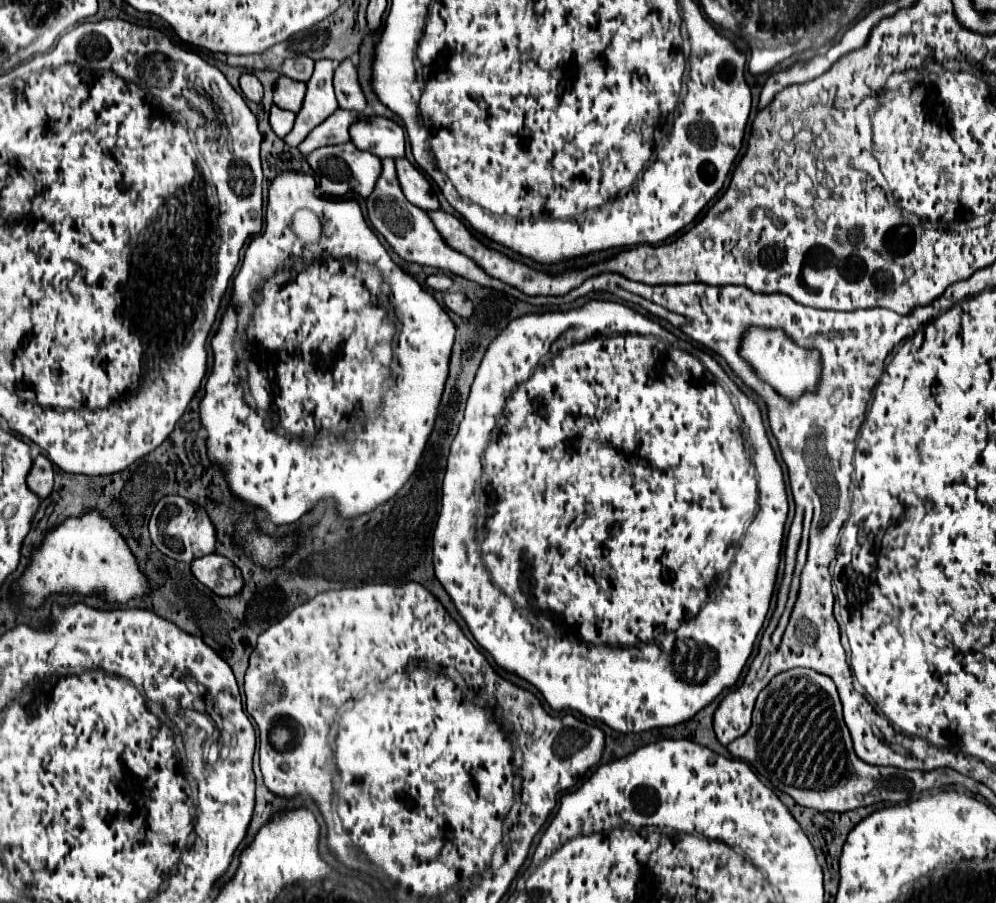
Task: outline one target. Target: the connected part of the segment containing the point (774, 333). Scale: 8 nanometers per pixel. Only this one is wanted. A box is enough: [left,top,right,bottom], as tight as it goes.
[738,326,822,400]

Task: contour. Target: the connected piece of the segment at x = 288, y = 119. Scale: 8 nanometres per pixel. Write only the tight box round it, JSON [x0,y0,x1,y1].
[270,104,296,138]

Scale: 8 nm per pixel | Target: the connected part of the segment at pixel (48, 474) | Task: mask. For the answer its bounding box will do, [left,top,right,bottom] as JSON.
[28,456,54,498]

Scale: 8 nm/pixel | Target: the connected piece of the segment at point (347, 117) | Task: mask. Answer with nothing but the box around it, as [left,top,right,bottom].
[298,110,354,156]

